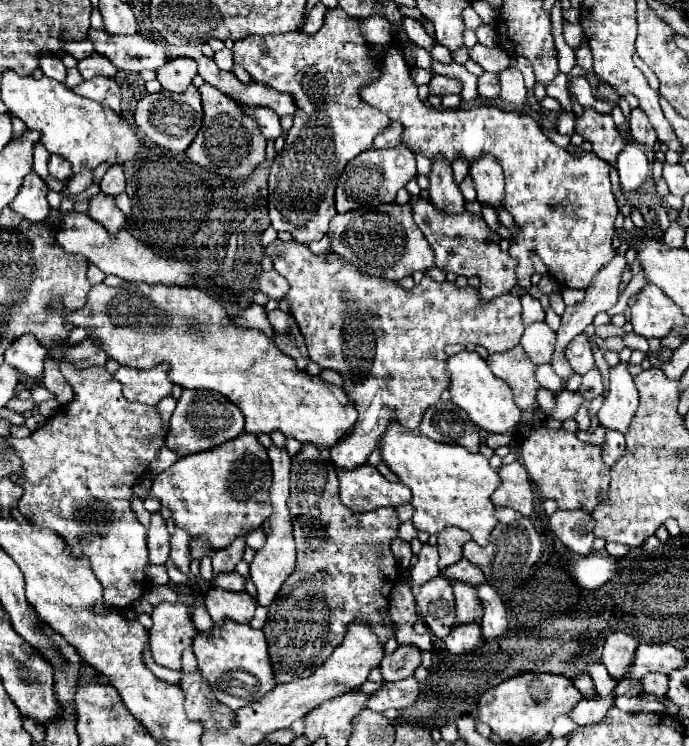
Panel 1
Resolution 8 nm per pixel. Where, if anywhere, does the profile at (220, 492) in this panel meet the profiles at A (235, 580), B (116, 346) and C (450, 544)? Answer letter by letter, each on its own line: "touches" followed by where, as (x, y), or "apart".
A: apart
B: touches (251, 432)
C: apart

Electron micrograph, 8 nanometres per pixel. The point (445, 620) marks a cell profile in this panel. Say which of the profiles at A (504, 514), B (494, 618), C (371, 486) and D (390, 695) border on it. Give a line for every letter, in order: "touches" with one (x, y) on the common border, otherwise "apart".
A: apart
B: apart
C: apart
D: apart

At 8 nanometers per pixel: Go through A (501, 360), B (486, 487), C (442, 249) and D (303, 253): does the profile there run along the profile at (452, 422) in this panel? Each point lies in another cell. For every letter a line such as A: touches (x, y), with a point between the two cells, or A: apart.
A: apart
B: touches (447, 442)
C: apart
D: touches (426, 412)

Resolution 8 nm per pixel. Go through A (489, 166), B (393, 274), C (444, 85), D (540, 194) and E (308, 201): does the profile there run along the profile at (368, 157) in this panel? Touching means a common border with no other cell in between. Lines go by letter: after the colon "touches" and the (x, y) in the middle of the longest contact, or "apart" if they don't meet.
A: apart
B: touches (366, 207)
C: apart
D: touches (408, 148)
E: touches (341, 174)

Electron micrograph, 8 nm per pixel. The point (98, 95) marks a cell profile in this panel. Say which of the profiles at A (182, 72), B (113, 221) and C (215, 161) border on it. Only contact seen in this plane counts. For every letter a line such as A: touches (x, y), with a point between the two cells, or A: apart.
A: apart
B: apart
C: apart

